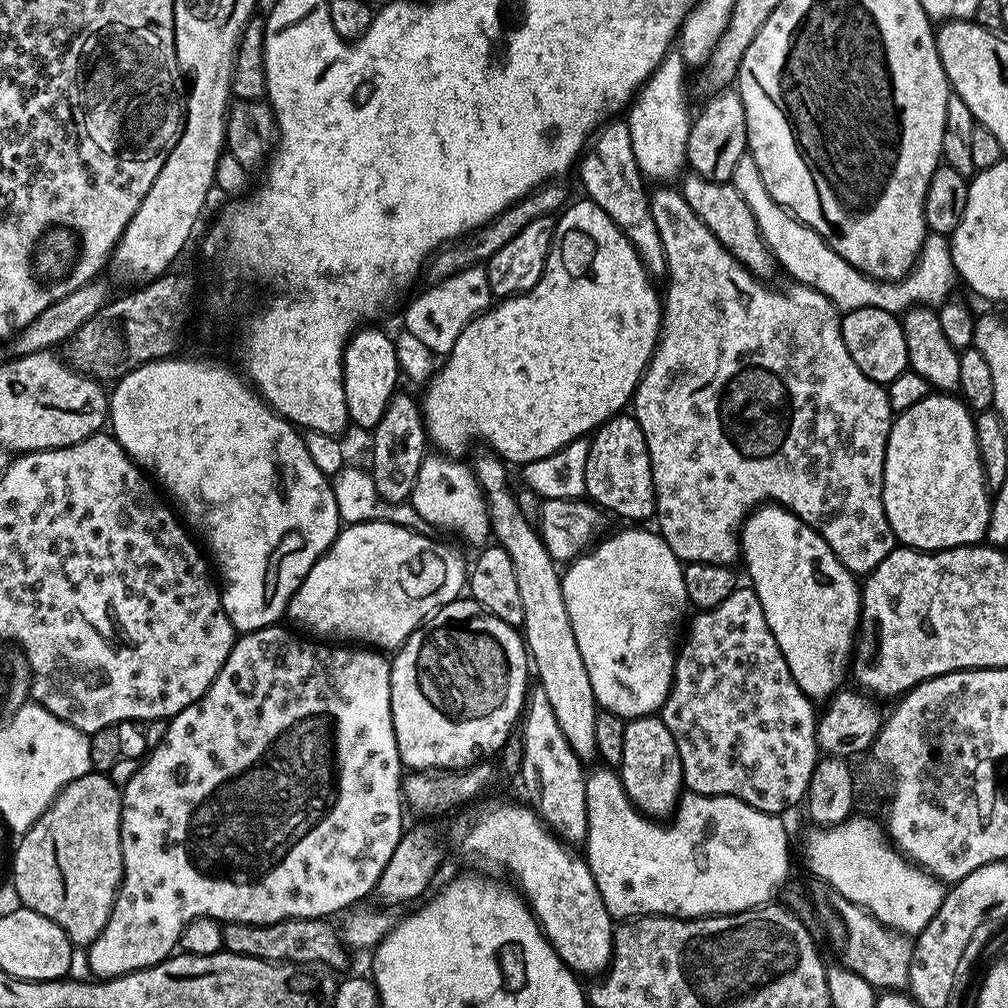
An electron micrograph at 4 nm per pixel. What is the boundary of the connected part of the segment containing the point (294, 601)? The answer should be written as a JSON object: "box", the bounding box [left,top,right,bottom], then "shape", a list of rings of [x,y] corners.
{"box":[287,521,466,650],"shape":[[[366,521],[341,527],[335,542],[310,566],[306,578],[290,598],[287,619],[292,619],[301,633],[324,642],[351,642],[373,650],[401,648],[412,631],[442,606],[461,599],[465,591],[466,560],[464,564],[450,545],[438,539],[389,521]]]}

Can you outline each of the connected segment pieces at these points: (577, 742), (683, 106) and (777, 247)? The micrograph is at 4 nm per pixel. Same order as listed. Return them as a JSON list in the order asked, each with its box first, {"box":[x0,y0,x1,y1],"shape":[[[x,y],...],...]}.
[{"box":[474,454,598,762],"shape":[[[495,454],[487,455],[474,461],[474,469],[488,504],[491,535],[494,540],[496,538],[495,543],[510,554],[510,562],[514,562],[524,615],[522,635],[530,664],[535,679],[536,676],[540,679],[537,680],[539,688],[546,690],[546,696],[550,698],[550,706],[558,717],[562,734],[566,734],[566,742],[570,742],[574,754],[581,761],[588,762],[596,756],[594,722],[598,705],[594,698],[594,686],[590,686],[590,674],[586,674],[586,662],[582,662],[582,653],[578,650],[578,638],[574,638],[574,626],[570,626],[570,614],[562,594],[562,572],[546,550],[537,527],[526,522],[522,511],[518,510],[516,493],[513,486],[508,485],[509,465]]]},{"box":[626,51,694,186],"shape":[[[669,51],[643,88],[636,93],[626,112],[626,123],[640,173],[649,181],[657,180],[655,183],[660,186],[679,181],[686,168],[688,135],[694,116],[691,111],[688,113],[688,96],[684,93],[684,71],[686,65],[679,51]]]},{"box":[734,154,958,314],"shape":[[[745,154],[738,162],[734,183],[736,189],[746,198],[746,206],[750,206],[760,227],[760,234],[768,243],[768,249],[775,256],[777,265],[783,271],[785,268],[795,283],[804,284],[827,296],[828,301],[841,313],[877,308],[903,314],[910,308],[939,306],[953,295],[952,287],[958,284],[958,277],[952,261],[952,245],[949,237],[929,232],[924,238],[920,257],[917,258],[910,274],[906,274],[906,278],[874,280],[864,272],[859,272],[854,266],[850,266],[850,262],[839,256],[813,228],[800,223],[783,206],[774,202],[774,198],[770,198],[770,190],[766,190],[766,182],[762,182],[762,174],[758,174],[758,166],[750,154]]]}]

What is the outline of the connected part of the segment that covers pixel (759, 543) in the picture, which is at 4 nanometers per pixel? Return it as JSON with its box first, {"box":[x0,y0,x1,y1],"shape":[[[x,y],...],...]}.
{"box":[740,502,862,701],"shape":[[[771,502],[760,505],[745,520],[740,551],[752,579],[750,586],[762,602],[766,626],[774,634],[794,682],[809,700],[827,701],[843,685],[844,676],[846,680],[858,639],[862,588],[857,577],[809,524]]]}

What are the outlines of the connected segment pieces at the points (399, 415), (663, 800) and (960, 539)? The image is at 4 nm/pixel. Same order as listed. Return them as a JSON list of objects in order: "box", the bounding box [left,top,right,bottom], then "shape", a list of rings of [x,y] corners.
[{"box":[370,390,430,504],"shape":[[[404,390],[397,391],[396,395],[390,398],[390,402],[386,406],[386,414],[382,414],[378,426],[371,429],[370,436],[372,436],[372,466],[370,466],[370,473],[378,494],[388,503],[403,504],[411,501],[414,482],[417,481],[419,467],[422,466],[426,449],[430,444],[424,426],[424,413],[417,397],[415,400],[414,397],[407,396]]]},{"box":[618,715,685,818],"shape":[[[659,715],[638,716],[627,721],[622,762],[618,771],[622,786],[636,805],[637,812],[653,818],[668,818],[676,811],[685,791],[682,758],[678,754],[674,734],[666,730]]]},{"box":[884,395,992,552],"shape":[[[959,395],[927,396],[893,419],[884,459],[884,509],[897,541],[921,552],[976,546],[987,537],[992,500],[978,454],[974,413]]]}]

